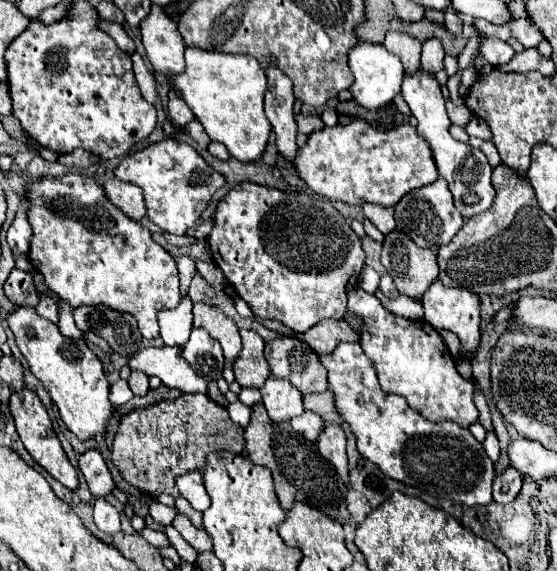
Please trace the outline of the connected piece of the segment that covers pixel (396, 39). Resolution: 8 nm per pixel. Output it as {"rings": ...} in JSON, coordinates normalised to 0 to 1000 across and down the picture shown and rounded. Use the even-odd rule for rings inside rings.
{"rings":[[[697,56],[693,70],[689,70],[689,81],[697,84],[697,91],[704,91],[718,102],[718,109],[725,116],[725,130],[743,130],[747,123],[754,123],[754,119],[747,119],[747,116],[754,116],[754,81],[758,81],[750,70],[736,67],[729,60],[718,60],[718,56]]]}

